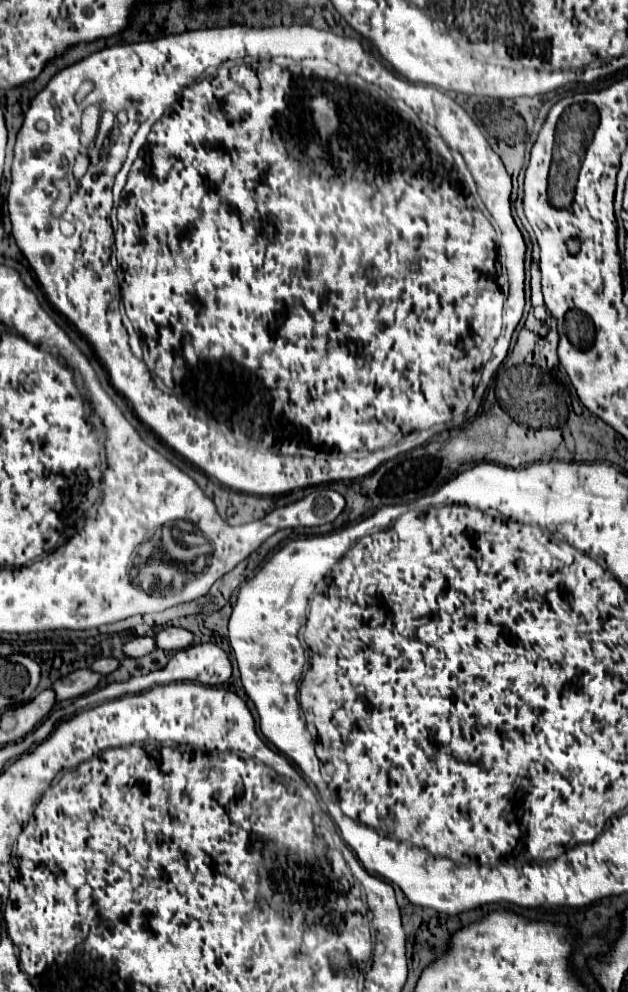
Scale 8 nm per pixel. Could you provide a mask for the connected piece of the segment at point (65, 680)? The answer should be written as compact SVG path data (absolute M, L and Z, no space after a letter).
M78 669L72 671L70 675L58 679L52 687L56 691L58 701L68 701L68 699L76 699L80 695L90 693L92 689L98 687L98 683L102 681L102 673L96 673L92 669Z

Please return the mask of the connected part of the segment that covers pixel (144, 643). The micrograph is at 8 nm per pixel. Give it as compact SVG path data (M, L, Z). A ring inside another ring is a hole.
M134 637L130 643L124 645L124 653L130 657L144 657L154 649L158 649L154 637Z

